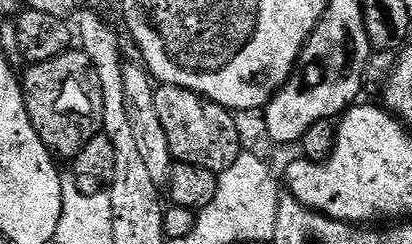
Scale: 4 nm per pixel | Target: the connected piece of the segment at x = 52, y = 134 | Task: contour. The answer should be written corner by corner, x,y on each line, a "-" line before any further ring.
68,51
62,57
54,57
45,63
27,65
27,74
22,74
21,77
23,108
30,128
52,154
67,159
74,159
93,135
92,130
87,130
91,121
87,118
86,105
90,103
91,97
83,90
79,61
73,54
74,52

